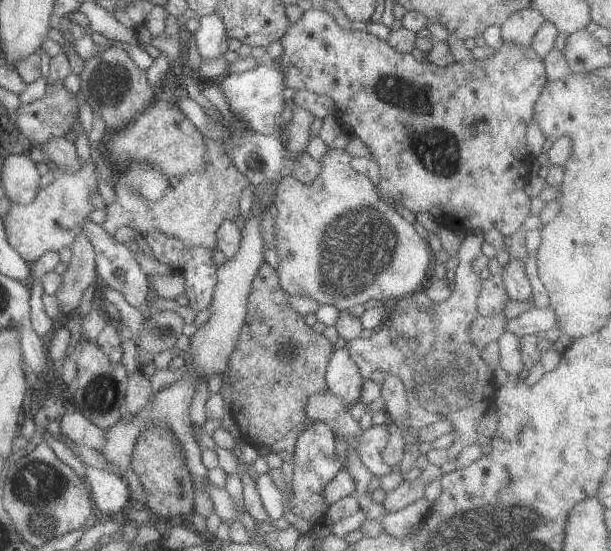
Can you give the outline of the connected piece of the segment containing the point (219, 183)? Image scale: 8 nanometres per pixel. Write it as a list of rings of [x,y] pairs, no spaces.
[[[204,138],[204,143],[204,169],[197,173],[168,177],[168,187],[156,201],[147,202],[147,199],[131,190],[119,174],[112,186],[115,200],[104,207],[103,230],[108,235],[113,235],[121,226],[129,226],[138,234],[159,231],[176,238],[188,248],[205,247],[213,250],[216,246],[217,227],[220,222],[235,220],[235,216],[239,214],[237,199],[249,182],[233,166],[220,143],[208,138]]]

